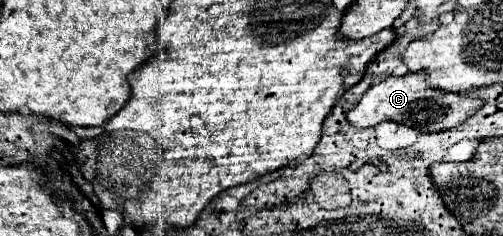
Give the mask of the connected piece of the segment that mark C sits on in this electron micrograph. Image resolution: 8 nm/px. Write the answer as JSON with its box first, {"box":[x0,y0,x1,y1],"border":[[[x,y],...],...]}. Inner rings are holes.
{"box":[348,72,484,132],"border":[[[416,72],[406,76],[386,76],[380,82],[372,84],[368,92],[362,96],[358,106],[348,112],[348,120],[354,126],[366,128],[376,126],[384,120],[400,122],[406,126],[412,126],[420,132],[436,132],[436,130],[450,130],[458,124],[462,124],[466,118],[470,118],[474,112],[478,112],[484,104],[480,98],[470,98],[466,92],[446,92],[446,90],[434,90],[426,82],[428,74]]]}

